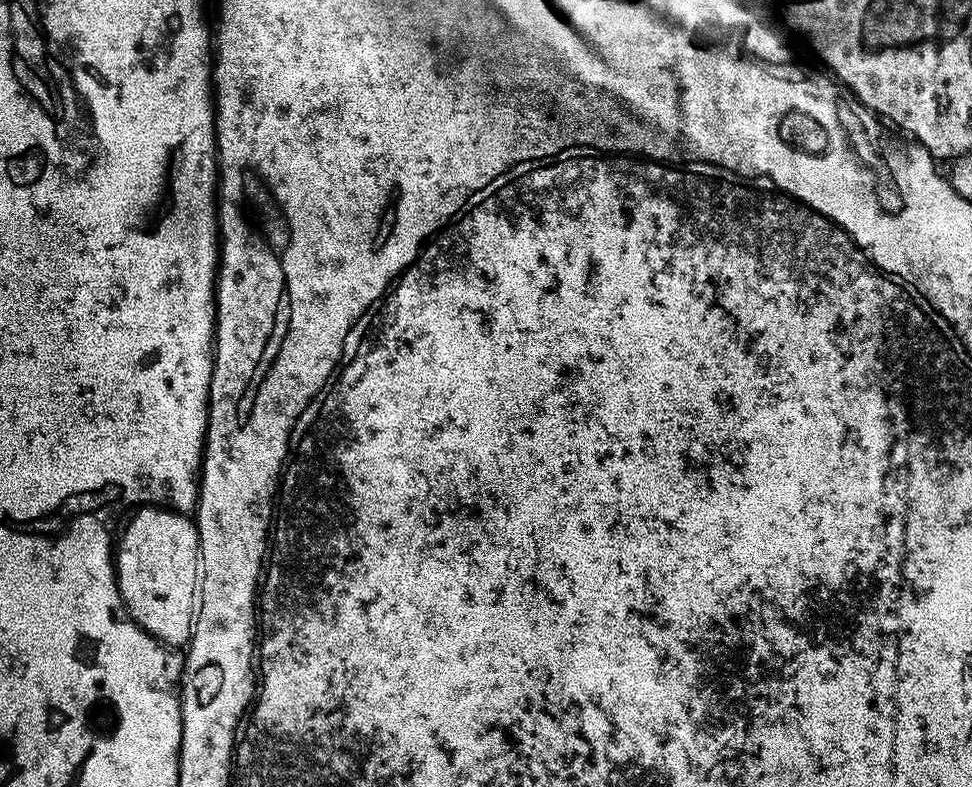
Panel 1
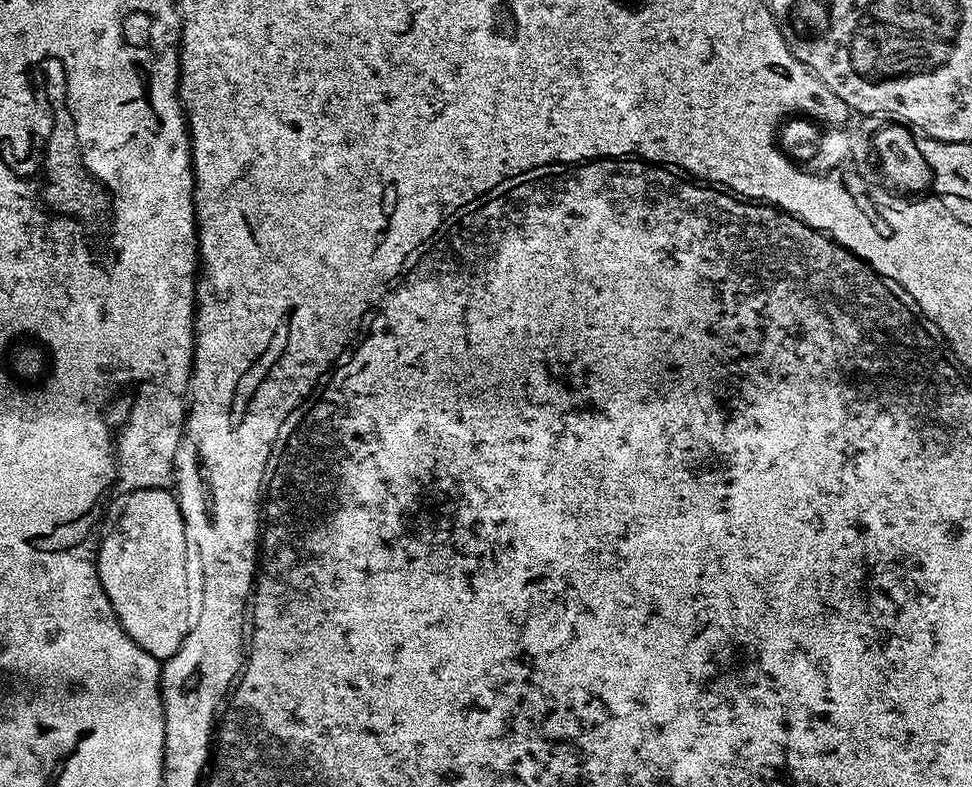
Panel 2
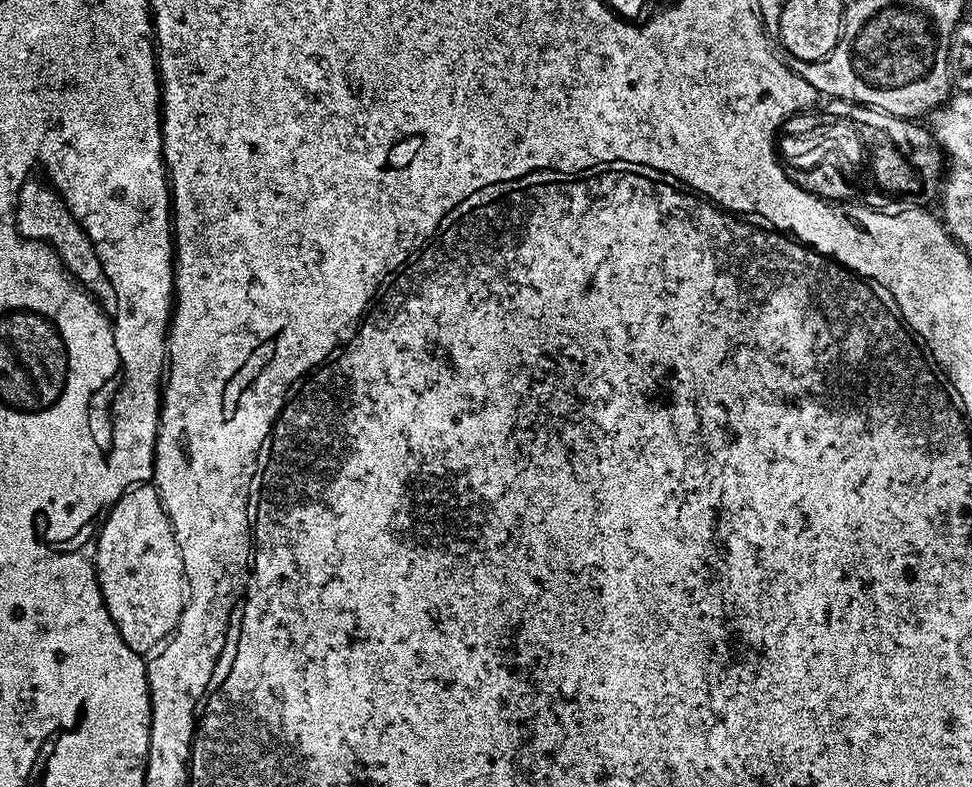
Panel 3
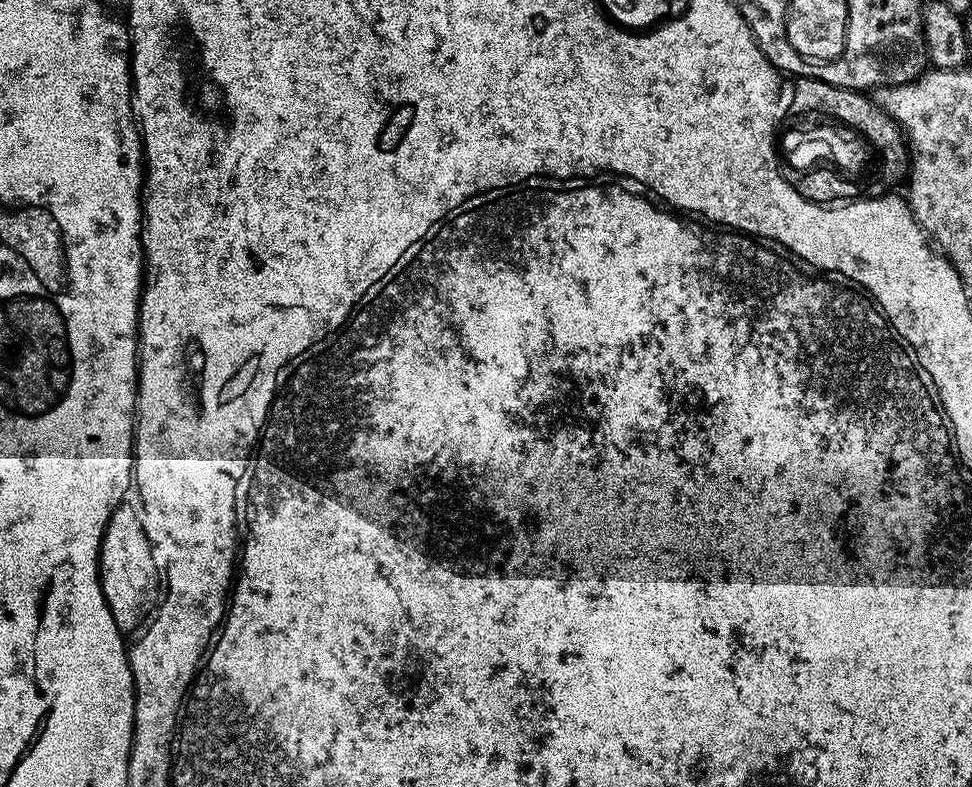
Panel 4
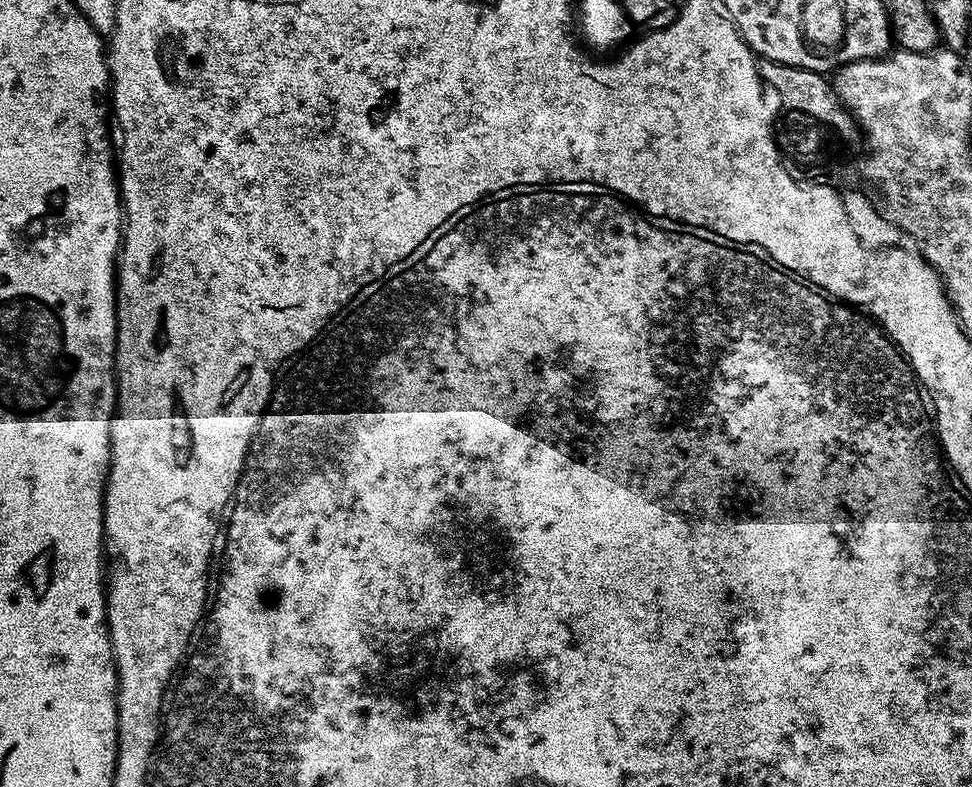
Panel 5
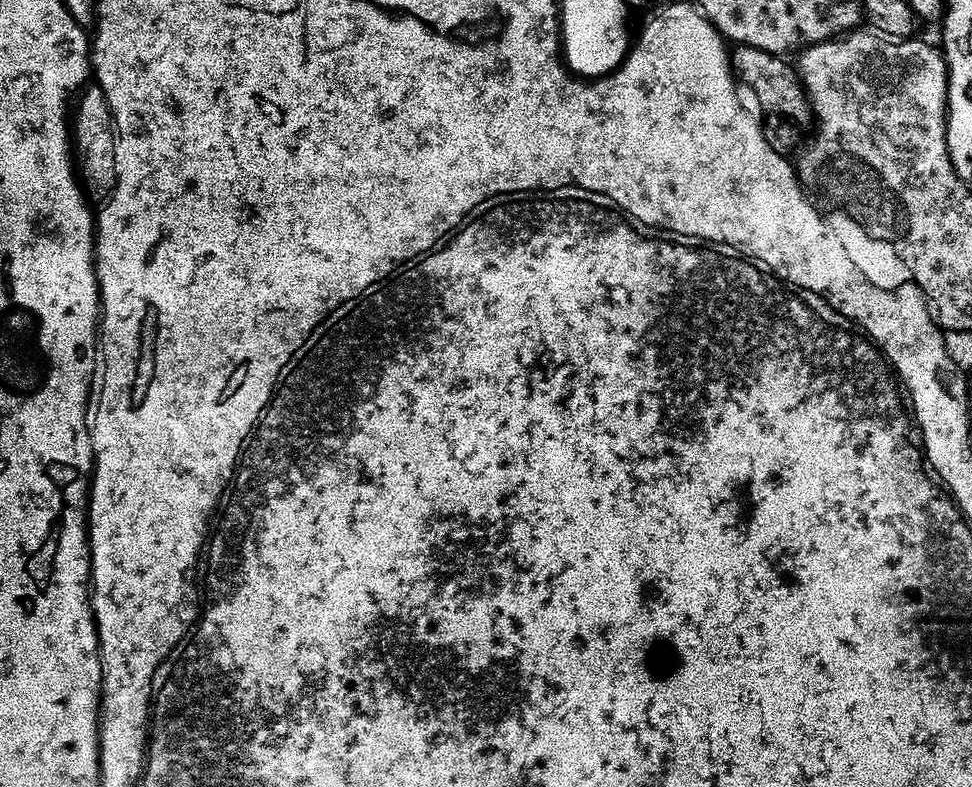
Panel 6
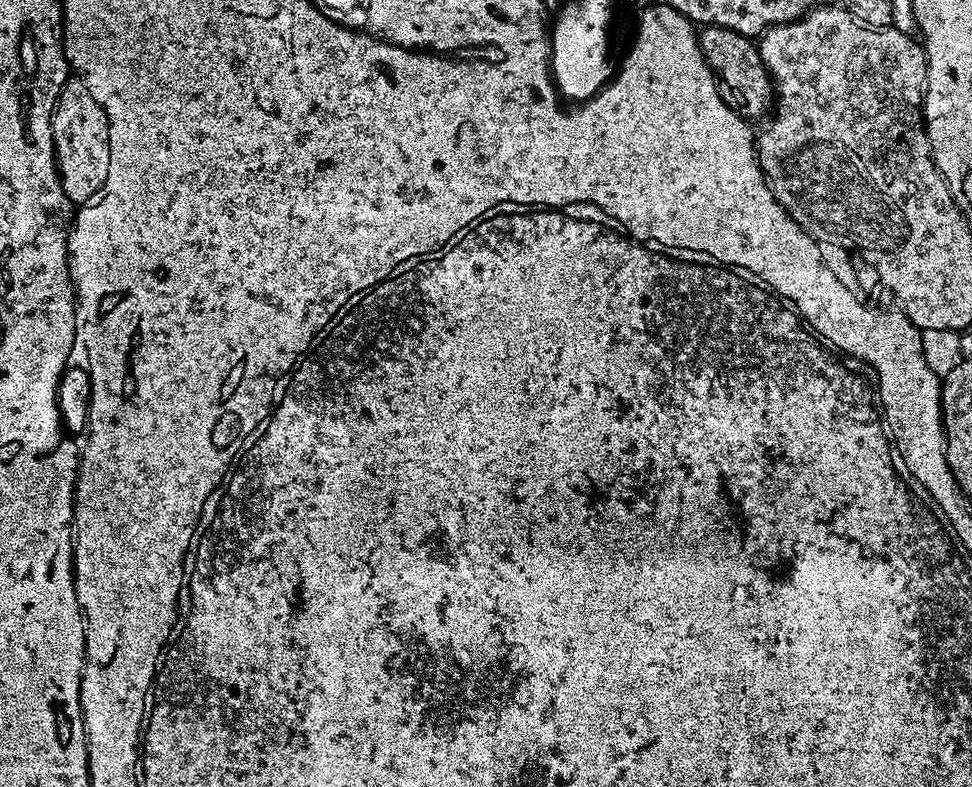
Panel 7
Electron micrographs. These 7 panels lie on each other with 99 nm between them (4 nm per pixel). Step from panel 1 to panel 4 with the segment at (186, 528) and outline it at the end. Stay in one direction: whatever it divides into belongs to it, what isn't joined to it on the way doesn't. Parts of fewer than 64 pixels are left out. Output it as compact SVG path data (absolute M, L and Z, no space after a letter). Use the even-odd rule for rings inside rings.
M135 507L116 508L100 543L100 585L121 633L135 633L141 627L144 599L151 594L155 584L158 584L158 569L152 557L152 547L140 524L139 511Z

